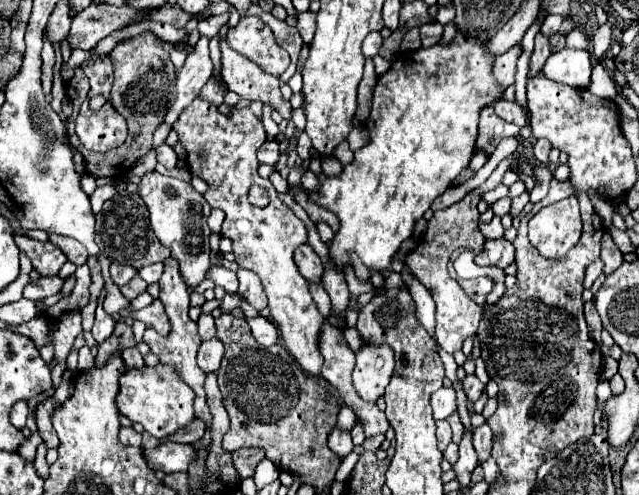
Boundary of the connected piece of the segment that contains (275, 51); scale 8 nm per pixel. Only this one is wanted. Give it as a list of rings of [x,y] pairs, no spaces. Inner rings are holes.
[[[241,17],[239,25],[229,29],[227,43],[269,75],[281,75],[289,67],[289,53],[277,45],[269,25],[257,17]]]

